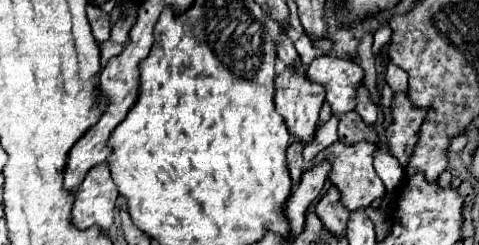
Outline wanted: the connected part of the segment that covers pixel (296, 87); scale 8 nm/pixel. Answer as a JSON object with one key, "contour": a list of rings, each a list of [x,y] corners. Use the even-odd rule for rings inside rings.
{"contour":[[[286,70],[276,78],[276,112],[284,118],[294,140],[308,144],[314,138],[318,114],[324,102],[324,88],[312,84],[306,74]]]}

